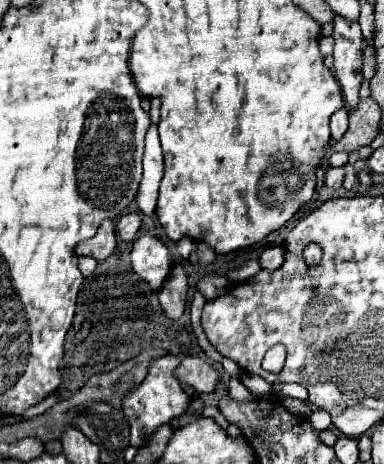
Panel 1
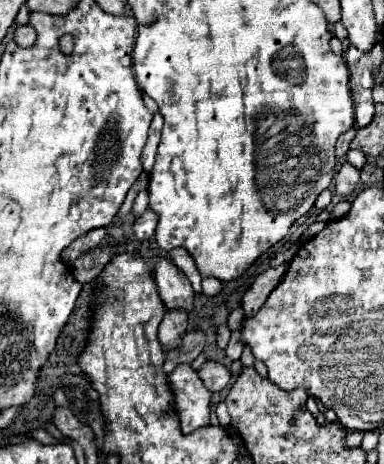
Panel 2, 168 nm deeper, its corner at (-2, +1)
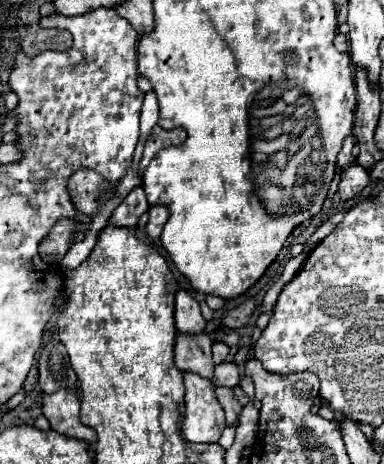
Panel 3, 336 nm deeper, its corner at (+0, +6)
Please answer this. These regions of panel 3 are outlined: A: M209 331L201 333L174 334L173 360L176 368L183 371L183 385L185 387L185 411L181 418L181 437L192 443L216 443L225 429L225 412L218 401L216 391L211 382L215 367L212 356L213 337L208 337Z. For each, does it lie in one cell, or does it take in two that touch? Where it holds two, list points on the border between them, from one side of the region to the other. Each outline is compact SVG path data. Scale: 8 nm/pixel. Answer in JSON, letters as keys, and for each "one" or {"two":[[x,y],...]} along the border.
{"A":{"two":[[183,371],[195,372],[204,376],[209,381]]}}

